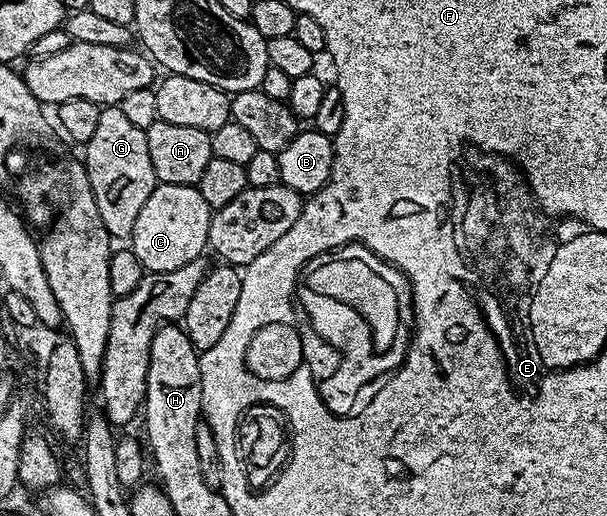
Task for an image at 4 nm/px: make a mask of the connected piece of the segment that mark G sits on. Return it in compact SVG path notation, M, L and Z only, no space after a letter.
M119 105L104 106L90 141L83 147L83 164L102 224L116 240L130 238L137 216L158 184L145 132L128 120Z

